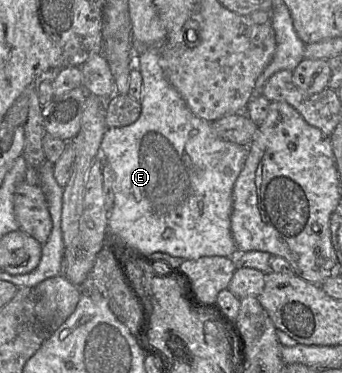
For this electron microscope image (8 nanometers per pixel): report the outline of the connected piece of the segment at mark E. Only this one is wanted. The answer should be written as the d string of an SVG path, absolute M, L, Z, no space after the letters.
M160 47L150 48L140 54L135 54L135 66L142 76L142 94L139 99L141 105L141 113L138 119L127 126L107 128L100 145L100 159L103 163L109 165L115 176L113 192L114 203L110 213L117 213L118 233L121 242L119 244L120 251L123 251L124 246L140 246L142 248L150 248L153 250L149 252L166 253L172 257L179 257L182 259L192 260L205 256L222 256L231 257L235 259L236 268L250 267L255 268L263 273L271 270L270 258L271 254L264 251L250 250L243 253L237 252L237 247L231 233L231 213L232 213L232 192L234 184L243 168L244 162L248 153L248 146L238 145L221 139L213 130L212 122L204 120L196 116L187 106L184 99L178 91L167 80L164 70L161 65Z

